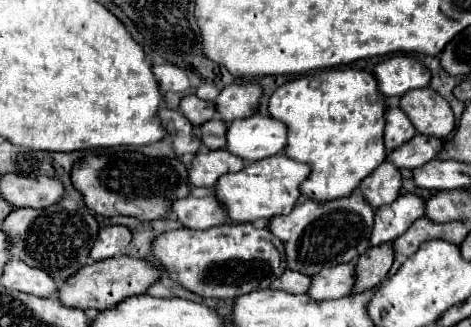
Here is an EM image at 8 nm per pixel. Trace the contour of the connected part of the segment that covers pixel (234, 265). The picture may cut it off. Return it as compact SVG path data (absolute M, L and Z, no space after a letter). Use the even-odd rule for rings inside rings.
M223 224L207 230L191 230L179 228L159 234L153 240L153 260L161 264L161 268L171 276L171 280L179 282L185 290L201 296L201 298L237 298L241 294L269 288L271 282L283 274L285 264L279 248L273 244L277 240L271 236L267 228L255 228L253 224Z

